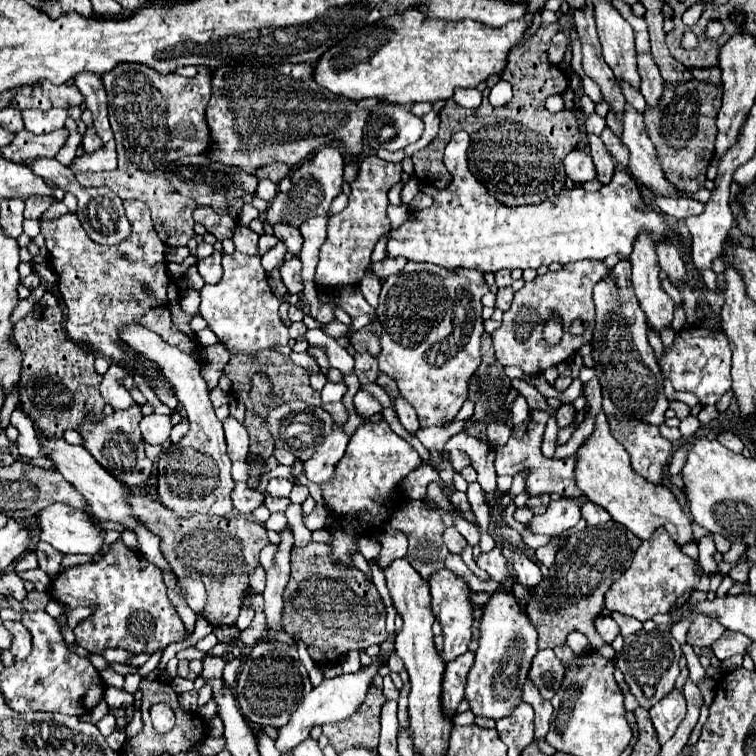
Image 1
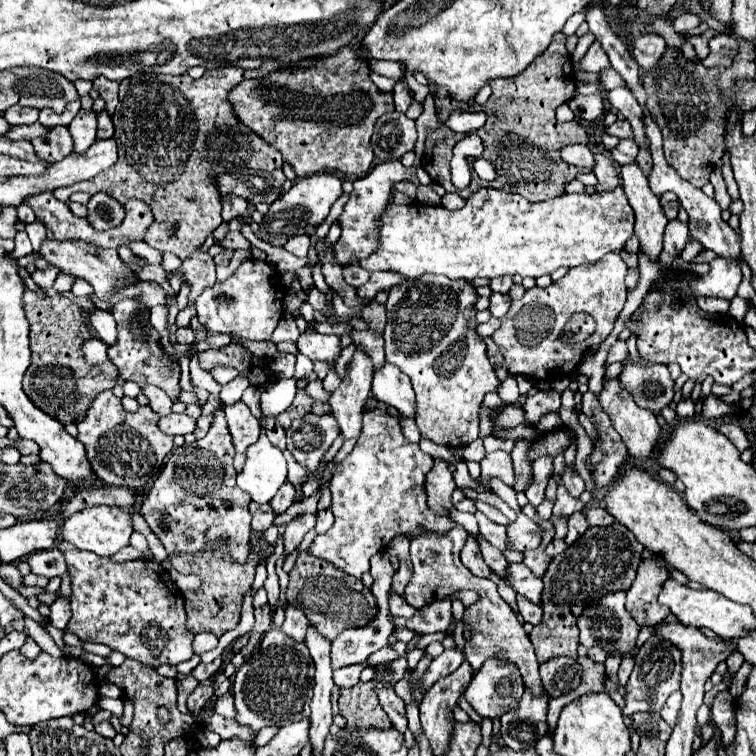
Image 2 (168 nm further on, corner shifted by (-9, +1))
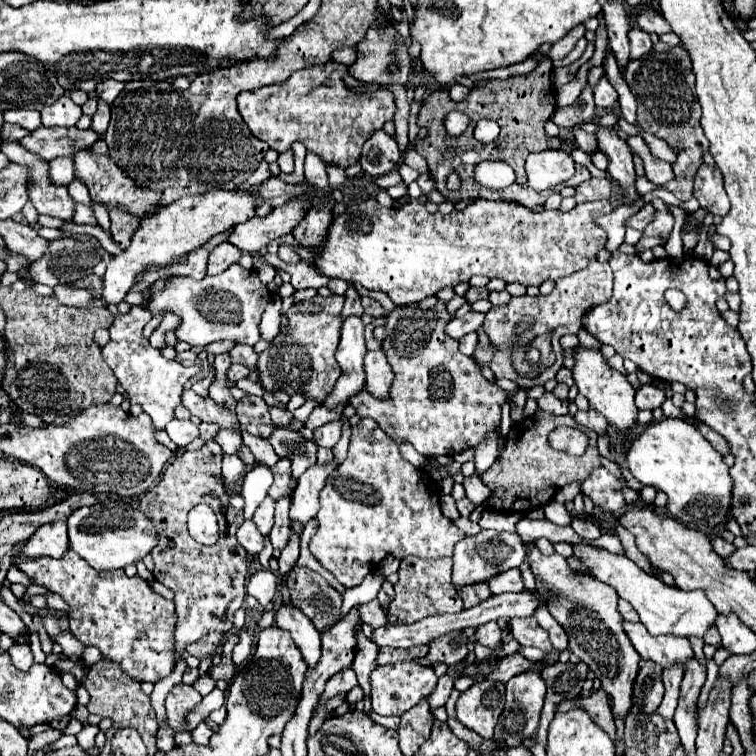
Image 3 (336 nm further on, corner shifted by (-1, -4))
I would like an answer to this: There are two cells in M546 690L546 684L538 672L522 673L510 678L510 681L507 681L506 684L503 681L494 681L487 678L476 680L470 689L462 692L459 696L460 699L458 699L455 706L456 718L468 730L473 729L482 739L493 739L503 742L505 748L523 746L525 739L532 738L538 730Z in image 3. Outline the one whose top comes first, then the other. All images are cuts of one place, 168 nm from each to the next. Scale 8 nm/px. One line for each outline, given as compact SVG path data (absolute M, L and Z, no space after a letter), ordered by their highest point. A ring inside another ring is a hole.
M538 672L522 673L510 678L505 685L506 704L495 725L493 740L503 742L505 748L523 746L525 739L532 738L538 730L547 687Z
M476 680L470 689L459 696L455 706L456 718L482 739L493 739L495 725L506 704L505 689L503 681Z

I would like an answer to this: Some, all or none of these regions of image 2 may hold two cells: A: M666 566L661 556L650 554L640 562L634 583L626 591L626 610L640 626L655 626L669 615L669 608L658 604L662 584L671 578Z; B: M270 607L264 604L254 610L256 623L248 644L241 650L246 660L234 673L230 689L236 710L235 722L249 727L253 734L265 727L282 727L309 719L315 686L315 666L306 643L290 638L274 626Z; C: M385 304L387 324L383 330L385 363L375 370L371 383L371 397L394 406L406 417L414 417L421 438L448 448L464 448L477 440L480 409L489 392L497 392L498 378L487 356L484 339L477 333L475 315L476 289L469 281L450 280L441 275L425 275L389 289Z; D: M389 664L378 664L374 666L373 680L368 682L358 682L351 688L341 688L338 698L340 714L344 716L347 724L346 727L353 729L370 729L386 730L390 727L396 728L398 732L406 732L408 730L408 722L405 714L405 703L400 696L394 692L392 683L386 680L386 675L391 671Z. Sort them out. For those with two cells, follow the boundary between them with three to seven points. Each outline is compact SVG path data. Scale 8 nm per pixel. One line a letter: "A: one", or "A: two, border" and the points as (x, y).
A: one
B: two, border (273, 626), (263, 635), (258, 645), (247, 658)
C: two, border (385, 361), (393, 363), (412, 384), (415, 398), (414, 416)
D: two, border (373, 679), (377, 699), (392, 725)

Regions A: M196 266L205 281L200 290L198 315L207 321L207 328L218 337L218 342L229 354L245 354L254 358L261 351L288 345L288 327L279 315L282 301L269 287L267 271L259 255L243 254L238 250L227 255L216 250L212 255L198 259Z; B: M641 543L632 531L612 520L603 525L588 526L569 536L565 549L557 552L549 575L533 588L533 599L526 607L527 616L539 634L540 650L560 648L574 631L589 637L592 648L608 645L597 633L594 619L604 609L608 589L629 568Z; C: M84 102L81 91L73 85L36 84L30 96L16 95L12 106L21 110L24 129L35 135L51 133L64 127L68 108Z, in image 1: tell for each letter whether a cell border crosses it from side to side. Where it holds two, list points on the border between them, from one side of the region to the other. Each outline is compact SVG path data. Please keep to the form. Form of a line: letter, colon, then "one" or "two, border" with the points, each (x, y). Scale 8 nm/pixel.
A: two, border (222, 254), (220, 279), (216, 283), (205, 284)
B: one
C: two, border (21, 110), (23, 108), (48, 110), (54, 107), (63, 107), (67, 110)

